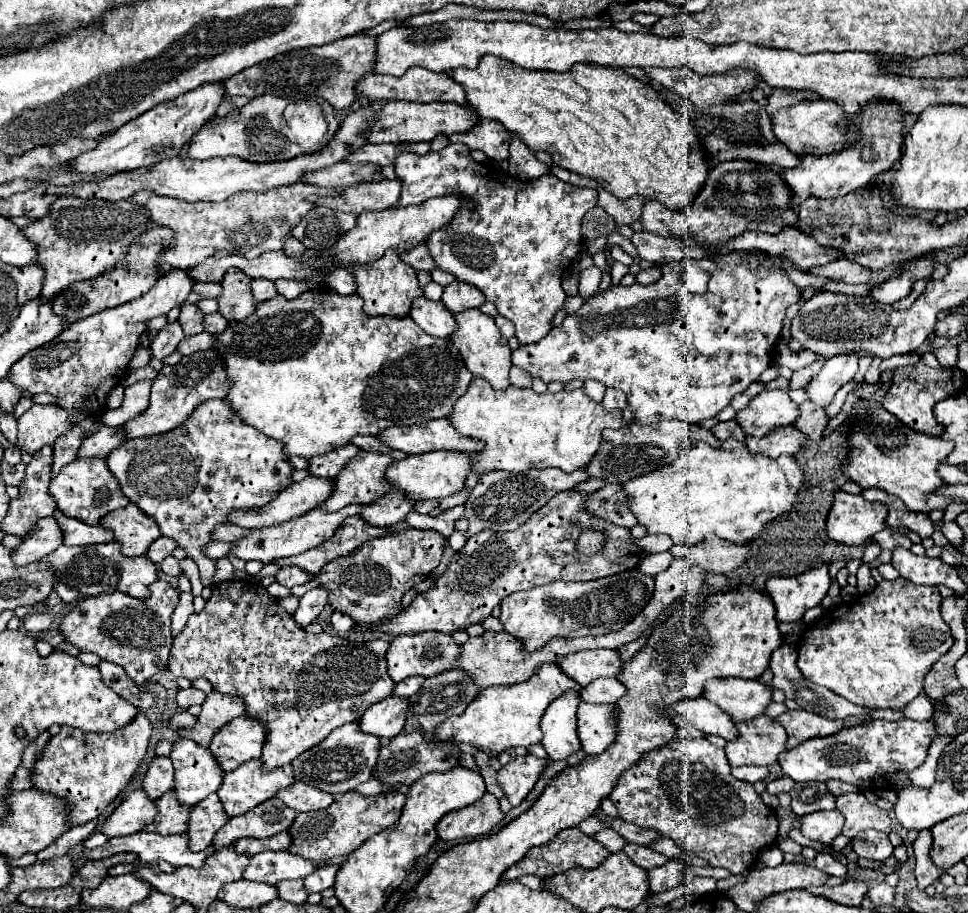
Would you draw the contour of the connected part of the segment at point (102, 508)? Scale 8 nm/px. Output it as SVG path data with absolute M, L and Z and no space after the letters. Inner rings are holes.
M76 459L74 463L66 465L50 483L48 489L54 499L58 509L66 515L66 517L74 517L80 519L88 525L96 525L106 513L126 507L130 501L126 499L126 495L122 495L122 487L118 483L118 479L114 479L112 471L108 469L106 459Z

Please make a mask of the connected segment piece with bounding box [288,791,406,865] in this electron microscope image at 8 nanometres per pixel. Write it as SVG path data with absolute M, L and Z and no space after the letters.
M356 791L344 793L344 795L336 797L336 801L328 809L298 813L292 827L288 829L292 835L292 845L288 849L318 865L324 865L328 859L332 859L336 855L350 855L372 835L392 827L400 819L404 803L406 803L406 795L396 793L396 791L378 793L374 797L360 795Z

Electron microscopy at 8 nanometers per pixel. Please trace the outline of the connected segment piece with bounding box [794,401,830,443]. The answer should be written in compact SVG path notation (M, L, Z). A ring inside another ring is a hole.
M804 401L800 405L800 417L798 421L794 423L796 429L800 429L802 433L806 433L814 443L820 443L822 439L822 431L824 427L828 425L828 415L826 415L826 409L824 407L814 407L814 403L810 401Z

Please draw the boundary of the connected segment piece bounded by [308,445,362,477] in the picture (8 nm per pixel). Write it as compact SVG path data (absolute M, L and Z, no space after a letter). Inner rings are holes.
M354 445L338 447L326 455L312 457L308 471L316 477L336 477L338 471L342 471L342 467L346 467L346 463L352 459L352 455L358 455L360 451L362 449L354 447Z

